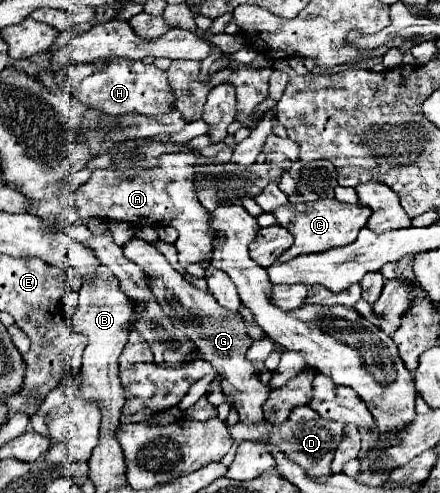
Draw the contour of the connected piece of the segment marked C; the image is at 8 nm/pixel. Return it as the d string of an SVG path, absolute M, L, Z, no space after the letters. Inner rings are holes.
M321 199L317 203L307 203L307 205L279 207L275 211L275 219L295 239L295 243L285 253L279 255L279 261L285 261L285 259L291 259L293 255L323 253L323 251L327 251L331 247L341 247L341 245L353 243L353 239L357 239L359 229L365 227L365 223L369 219L369 207L339 203L335 199Z

